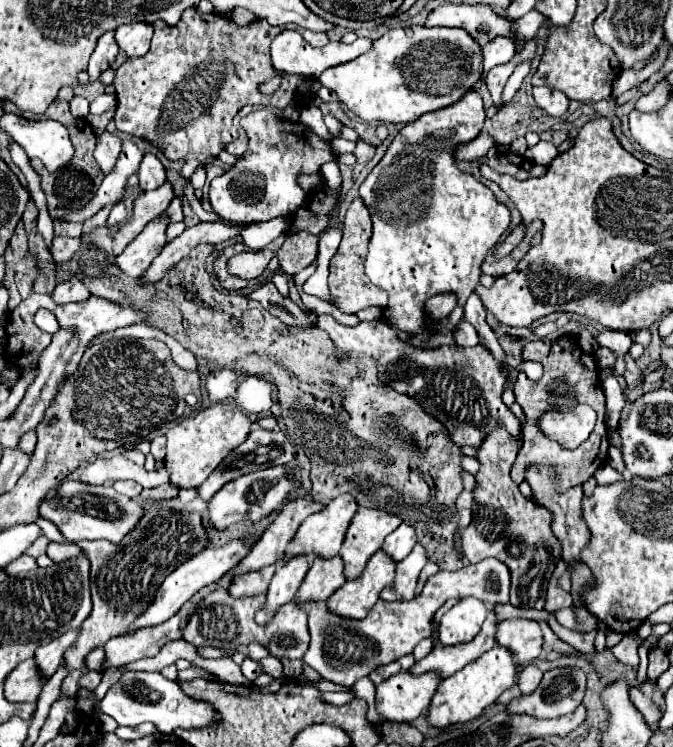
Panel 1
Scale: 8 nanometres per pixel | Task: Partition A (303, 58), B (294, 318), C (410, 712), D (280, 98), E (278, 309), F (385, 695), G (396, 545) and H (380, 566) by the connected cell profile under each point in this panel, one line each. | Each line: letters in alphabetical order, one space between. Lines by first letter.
A
B E
C F
D
G
H

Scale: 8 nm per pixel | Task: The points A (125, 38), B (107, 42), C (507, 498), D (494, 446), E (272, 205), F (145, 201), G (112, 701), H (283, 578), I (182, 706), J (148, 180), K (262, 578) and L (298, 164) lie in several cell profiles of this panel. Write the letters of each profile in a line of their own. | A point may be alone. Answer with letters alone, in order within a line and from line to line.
A
B
C D
E L
F
G I
H
J
K

